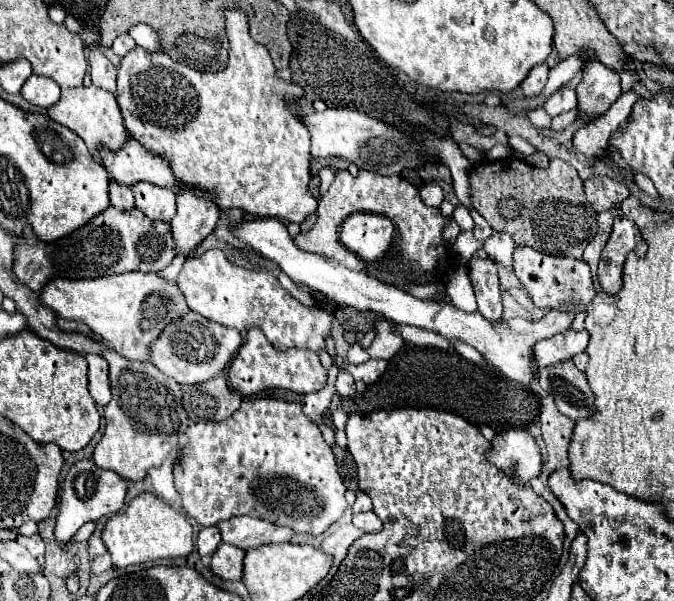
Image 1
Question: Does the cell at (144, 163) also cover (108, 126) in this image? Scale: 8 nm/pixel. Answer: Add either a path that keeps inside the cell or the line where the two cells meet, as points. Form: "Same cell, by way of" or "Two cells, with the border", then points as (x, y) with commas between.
Two cells, with the border (104, 166), (103, 151), (109, 150), (110, 152), (118, 153), (125, 146), (125, 143), (128, 143), (128, 136)

